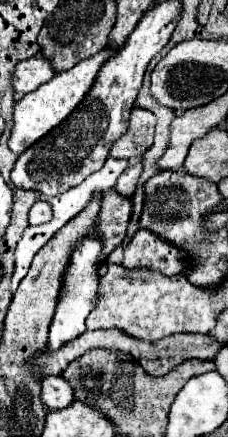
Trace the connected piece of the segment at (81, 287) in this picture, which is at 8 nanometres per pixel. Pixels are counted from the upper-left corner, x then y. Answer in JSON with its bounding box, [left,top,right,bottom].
[47,230,101,350]

